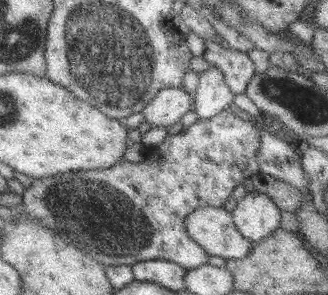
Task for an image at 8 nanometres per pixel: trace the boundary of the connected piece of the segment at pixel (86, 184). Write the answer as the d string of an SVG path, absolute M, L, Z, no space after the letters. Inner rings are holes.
M224 109L218 112L216 116L210 119L198 119L193 124L182 128L176 135L166 135L162 143L154 145L150 149L150 156L146 160L132 164L128 160L122 159L118 165L110 169L100 169L98 171L79 171L70 172L62 176L57 175L46 179L36 179L33 184L24 191L23 205L31 217L38 217L42 220L44 226L48 226L50 230L58 232L62 239L68 244L74 245L76 248L82 249L85 253L91 254L98 262L103 265L130 265L136 264L138 261L145 260L169 260L178 263L182 268L193 269L207 263L208 254L201 245L196 244L188 233L186 233L185 216L198 207L222 207L230 198L232 190L237 185L242 185L246 178L259 173L258 162L256 162L256 154L258 148L258 131L259 127L254 125L252 120L244 121L236 117L230 109Z

